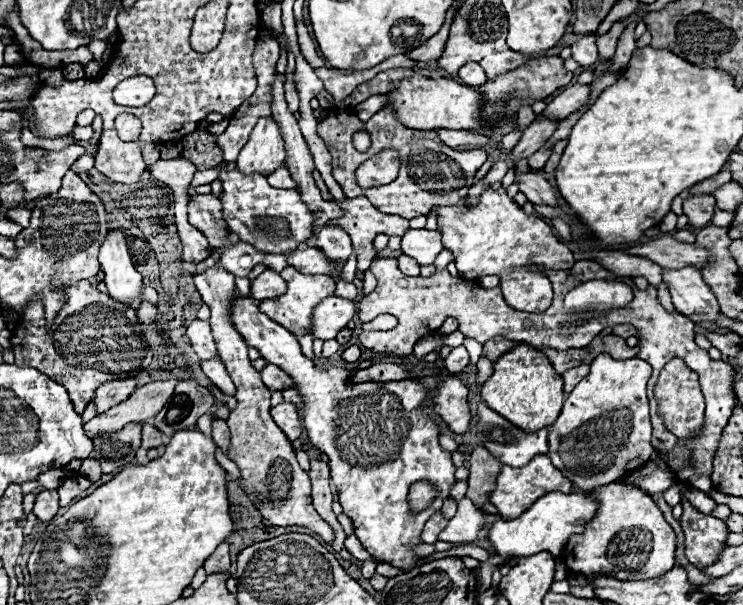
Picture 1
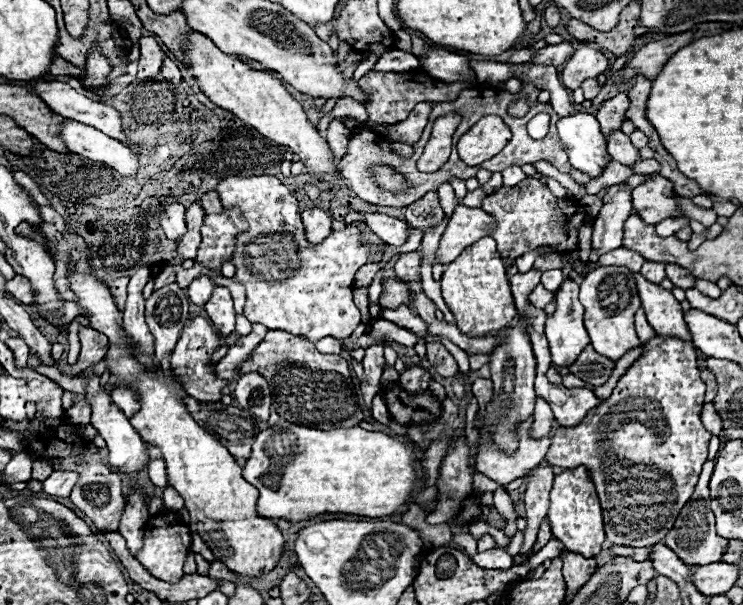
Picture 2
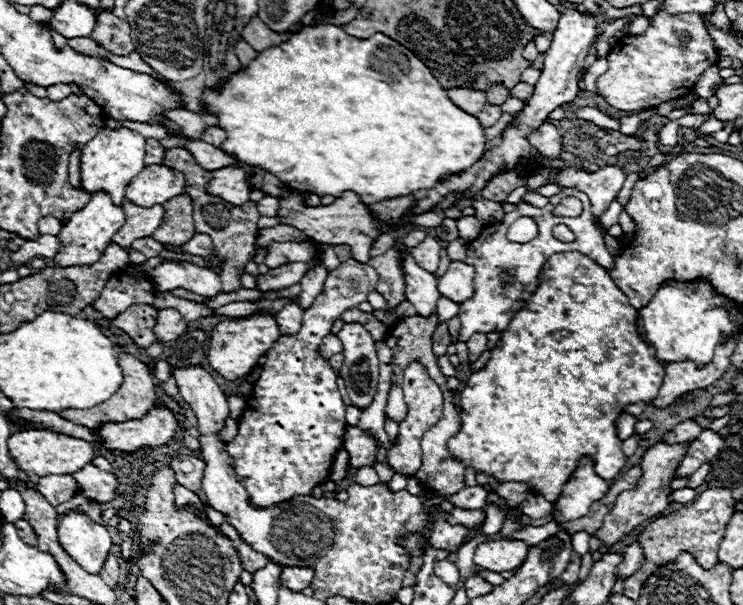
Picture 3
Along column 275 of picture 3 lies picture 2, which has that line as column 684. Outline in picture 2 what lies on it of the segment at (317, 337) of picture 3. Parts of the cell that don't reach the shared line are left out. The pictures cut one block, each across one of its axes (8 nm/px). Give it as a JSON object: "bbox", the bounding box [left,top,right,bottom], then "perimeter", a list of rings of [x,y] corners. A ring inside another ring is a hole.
{"bbox":[546,338,710,548],"perimeter":[[[652,338],[650,342],[644,344],[644,354],[640,356],[640,360],[636,364],[632,364],[628,368],[628,372],[620,378],[618,386],[614,388],[612,396],[602,400],[594,410],[588,412],[588,416],[582,420],[582,424],[578,426],[570,426],[570,428],[558,428],[552,436],[552,446],[546,454],[548,462],[552,466],[562,466],[562,468],[576,468],[576,466],[586,466],[590,470],[590,478],[596,484],[596,492],[600,496],[600,504],[602,504],[602,514],[604,514],[604,528],[606,528],[606,540],[610,544],[618,544],[618,546],[632,546],[632,548],[642,548],[642,546],[652,546],[660,540],[666,538],[666,534],[674,528],[674,520],[678,518],[682,506],[690,500],[694,486],[698,482],[700,476],[700,468],[702,464],[708,460],[708,442],[710,442],[710,432],[702,426],[700,422],[700,412],[702,412],[702,404],[704,404],[704,382],[700,380],[700,370],[696,366],[696,350],[692,344],[688,342],[678,342],[676,338]]]}

